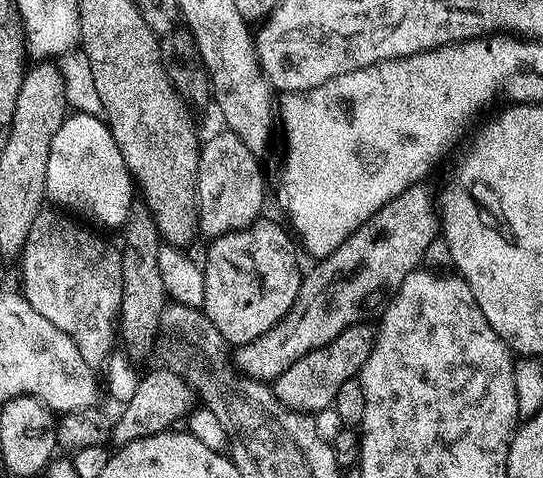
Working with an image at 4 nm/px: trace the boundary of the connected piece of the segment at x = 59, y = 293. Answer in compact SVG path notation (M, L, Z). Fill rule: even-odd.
M44 208L33 219L33 227L29 227L29 235L21 250L23 257L23 289L21 296L37 311L37 315L45 315L53 327L61 327L73 343L77 343L77 351L81 351L81 359L93 367L99 367L112 354L111 344L117 341L117 318L121 299L123 298L123 268L121 267L122 252L114 249L107 241L102 241L95 233L86 229L86 224L78 225L70 221L62 212L54 208Z

